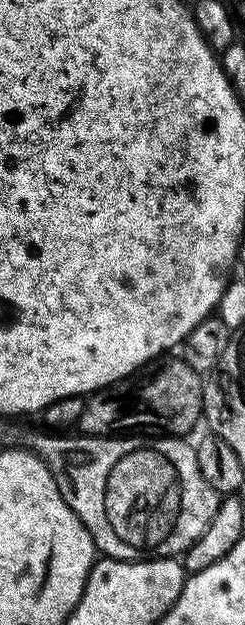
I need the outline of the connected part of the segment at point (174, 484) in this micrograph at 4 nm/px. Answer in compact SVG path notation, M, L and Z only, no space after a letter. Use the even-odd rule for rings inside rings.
M40 431L37 440L37 454L41 455L52 466L52 472L58 478L58 490L62 492L62 497L72 507L72 511L84 523L86 530L92 535L94 548L103 558L116 561L148 561L160 557L177 558L185 554L187 549L204 535L208 523L216 515L220 504L220 494L212 488L201 474L198 466L195 446L188 444L183 438L148 438L144 435L124 435L121 437L105 437L102 435L96 437L87 437L85 435L73 435L74 437L56 437Z

